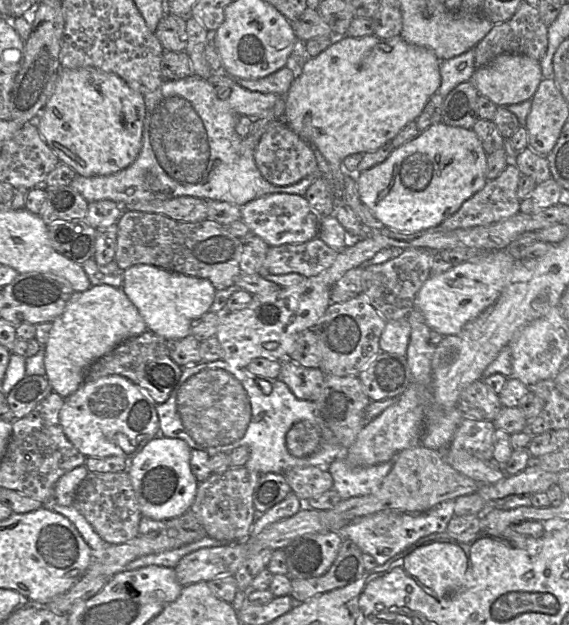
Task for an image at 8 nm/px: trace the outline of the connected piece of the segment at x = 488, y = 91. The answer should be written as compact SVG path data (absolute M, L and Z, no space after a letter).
M504 53L477 68L470 81L479 95L487 97L498 107L505 107L532 99L542 79L540 60L522 54Z

